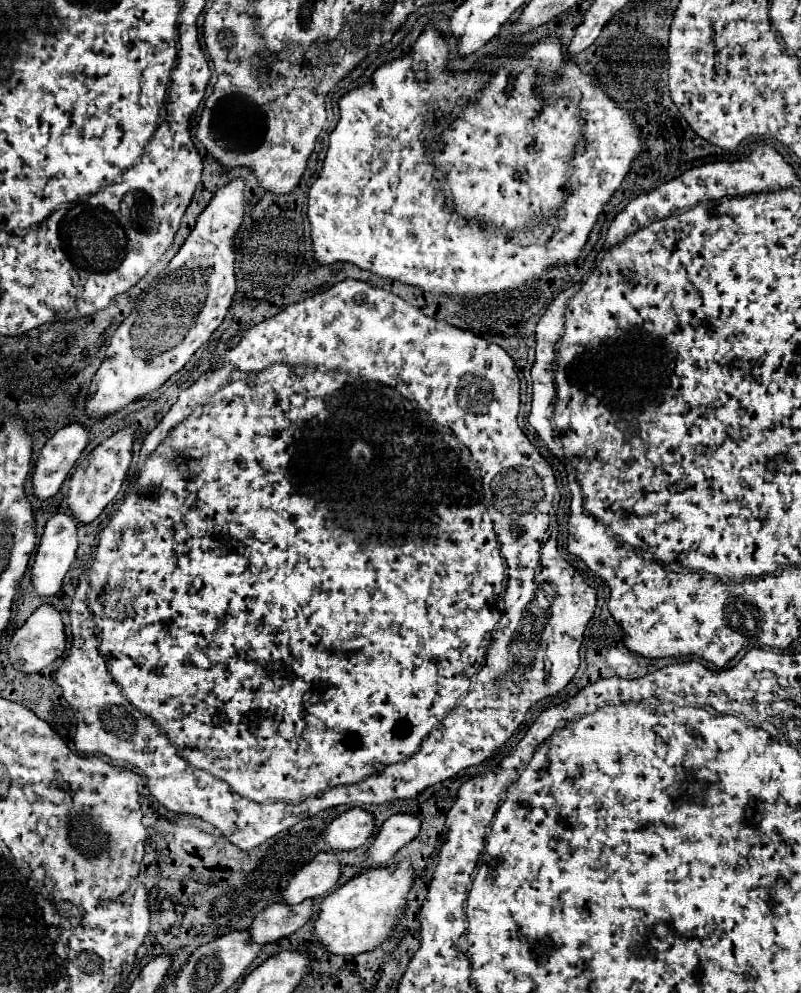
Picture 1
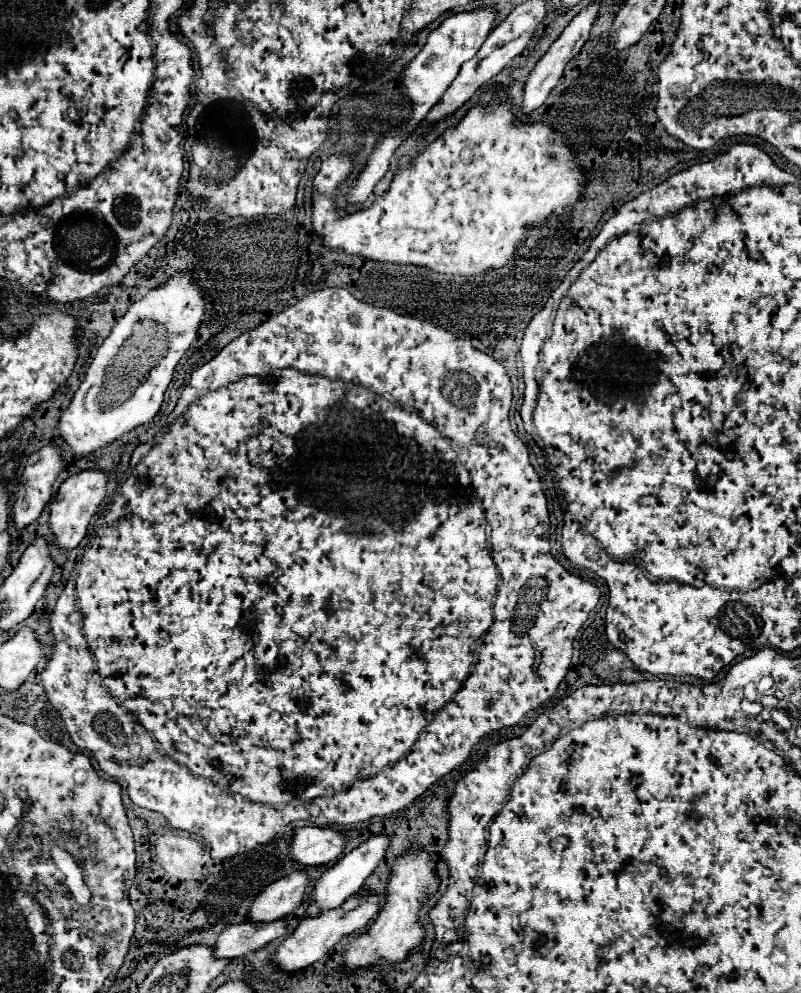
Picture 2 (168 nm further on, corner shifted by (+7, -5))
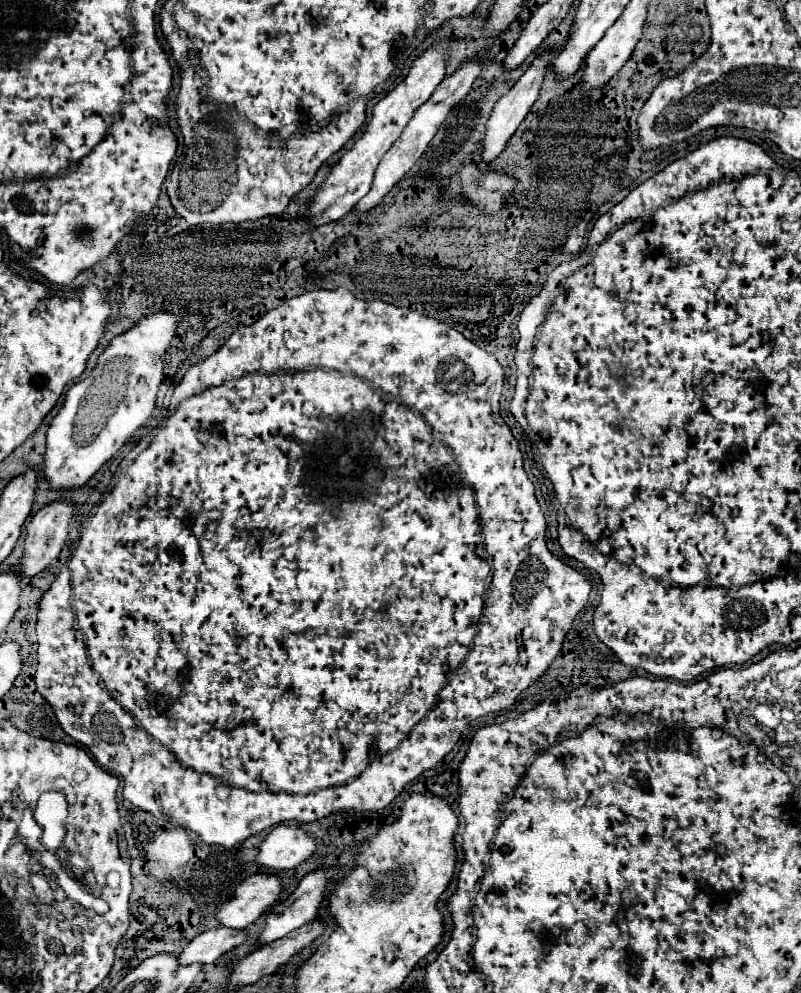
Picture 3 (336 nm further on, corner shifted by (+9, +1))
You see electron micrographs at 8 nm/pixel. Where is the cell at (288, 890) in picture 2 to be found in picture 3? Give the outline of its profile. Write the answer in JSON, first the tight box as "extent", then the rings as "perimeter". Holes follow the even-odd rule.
{"extent":[216,874,282,930],"perimeter":[[[254,874],[234,888],[234,898],[222,904],[216,918],[222,926],[244,930],[266,914],[282,894],[282,878],[278,874]]]}

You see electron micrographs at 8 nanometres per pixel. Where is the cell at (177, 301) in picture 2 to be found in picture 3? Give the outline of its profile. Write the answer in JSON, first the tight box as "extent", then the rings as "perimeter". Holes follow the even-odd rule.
{"extent":[44,310,178,488],"perimeter":[[[158,310],[154,314],[138,320],[130,330],[118,334],[100,354],[92,374],[76,382],[64,398],[64,406],[52,418],[46,434],[46,454],[44,454],[44,478],[52,488],[76,488],[88,484],[88,480],[100,470],[100,466],[110,460],[118,448],[128,440],[128,436],[144,426],[156,408],[156,394],[164,378],[164,356],[178,330],[178,316],[168,310]]]}

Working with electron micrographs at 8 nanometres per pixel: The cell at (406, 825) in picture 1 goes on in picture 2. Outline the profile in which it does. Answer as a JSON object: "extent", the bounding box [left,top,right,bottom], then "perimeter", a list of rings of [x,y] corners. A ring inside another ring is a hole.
{"extent":[306,836,388,918],"perimeter":[[[372,836],[370,840],[366,840],[364,844],[360,844],[358,848],[354,848],[352,852],[348,852],[342,860],[338,860],[332,868],[328,868],[322,876],[320,876],[320,880],[316,882],[316,886],[314,886],[314,890],[312,890],[312,894],[310,894],[310,904],[308,904],[308,908],[306,908],[306,916],[308,918],[316,918],[316,916],[320,916],[324,910],[330,910],[330,908],[338,908],[346,898],[350,898],[350,896],[354,896],[360,888],[362,888],[362,884],[364,884],[364,880],[372,874],[372,870],[378,866],[378,862],[384,858],[384,852],[386,852],[386,848],[388,848],[388,838],[386,836]]]}

